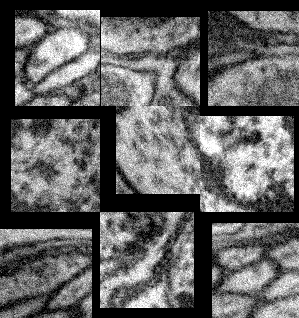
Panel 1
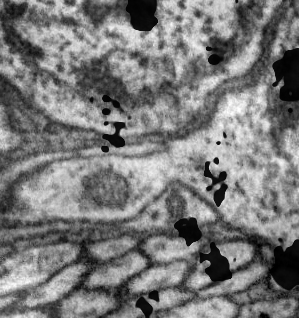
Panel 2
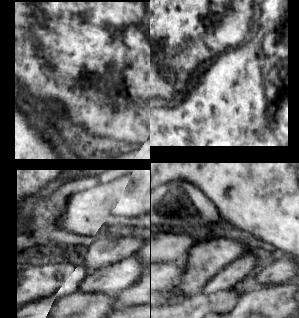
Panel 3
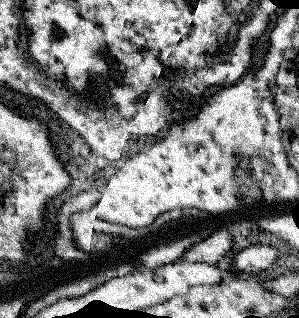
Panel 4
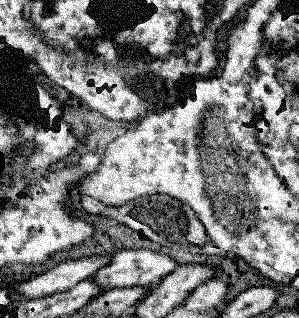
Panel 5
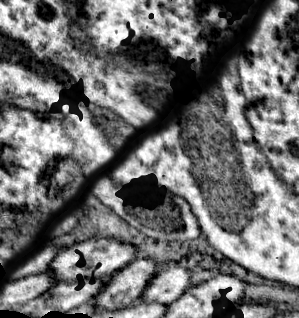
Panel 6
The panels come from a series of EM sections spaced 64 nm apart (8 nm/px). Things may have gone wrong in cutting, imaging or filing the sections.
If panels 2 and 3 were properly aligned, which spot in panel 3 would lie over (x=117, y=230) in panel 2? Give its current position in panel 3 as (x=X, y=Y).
(x=136, y=227)

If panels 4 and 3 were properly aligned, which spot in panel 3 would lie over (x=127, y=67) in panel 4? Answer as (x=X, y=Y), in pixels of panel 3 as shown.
(x=141, y=50)

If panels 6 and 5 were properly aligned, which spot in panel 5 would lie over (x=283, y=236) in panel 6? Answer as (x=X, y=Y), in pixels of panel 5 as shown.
(x=287, y=246)

